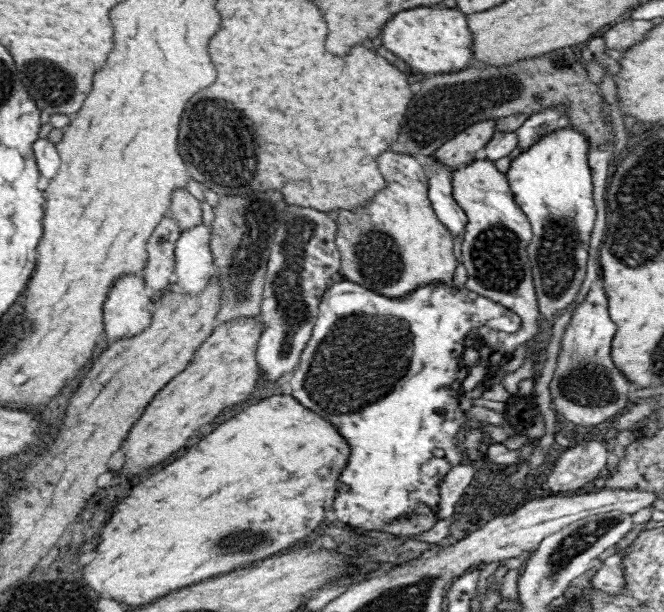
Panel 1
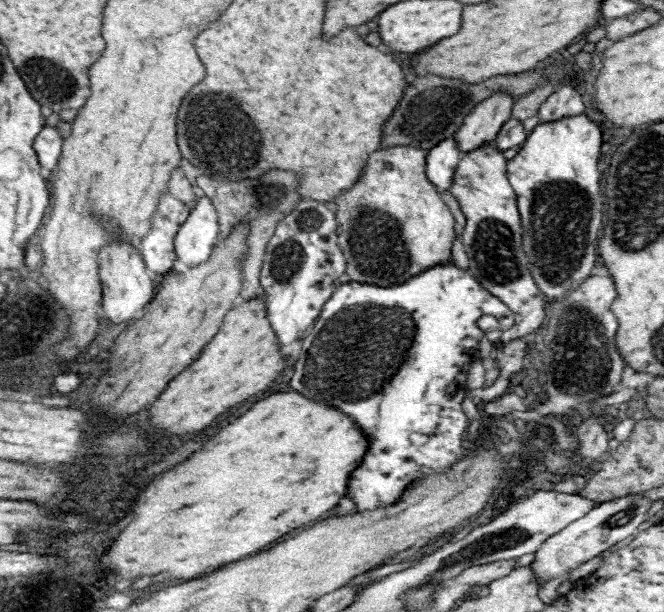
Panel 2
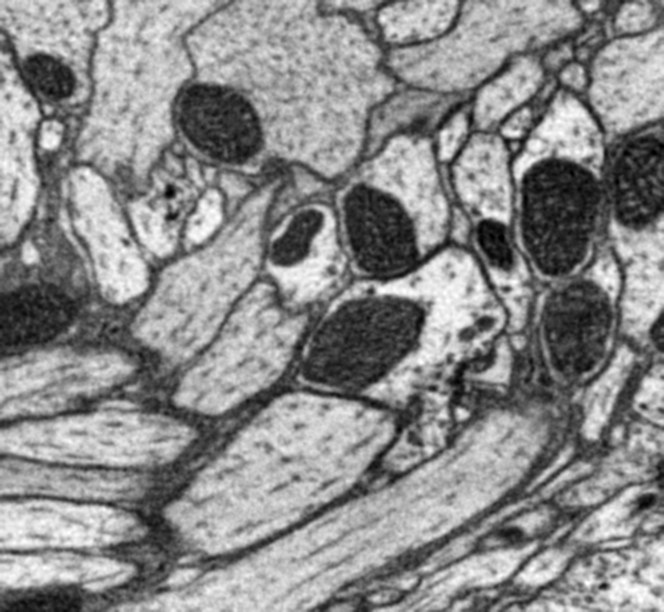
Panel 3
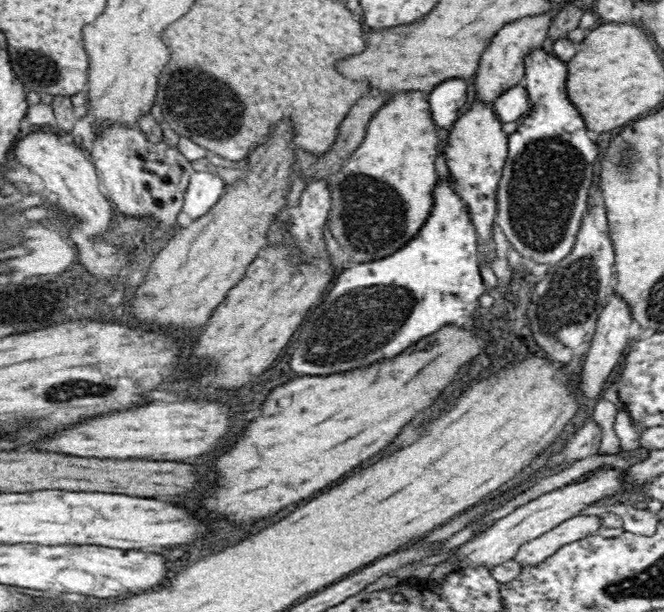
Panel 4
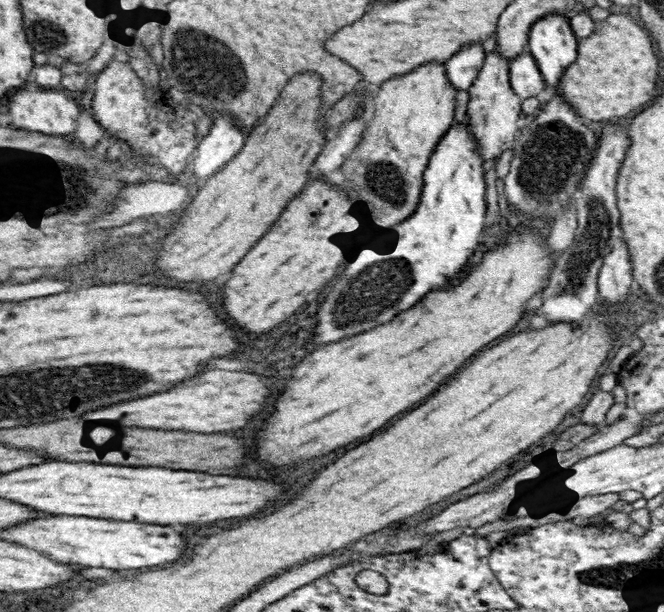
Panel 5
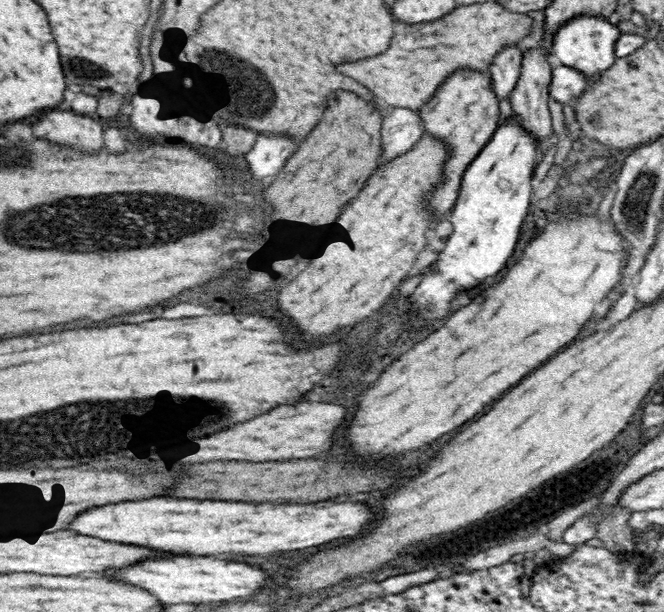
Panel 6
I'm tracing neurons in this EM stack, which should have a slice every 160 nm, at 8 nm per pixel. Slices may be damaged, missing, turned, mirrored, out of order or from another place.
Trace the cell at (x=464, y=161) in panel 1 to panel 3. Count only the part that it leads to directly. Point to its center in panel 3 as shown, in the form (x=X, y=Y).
(x=499, y=97)

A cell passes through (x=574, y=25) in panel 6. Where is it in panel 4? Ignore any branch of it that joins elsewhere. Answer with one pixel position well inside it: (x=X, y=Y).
(x=542, y=195)

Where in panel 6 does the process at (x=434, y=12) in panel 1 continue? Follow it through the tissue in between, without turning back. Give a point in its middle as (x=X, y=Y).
(x=417, y=1)

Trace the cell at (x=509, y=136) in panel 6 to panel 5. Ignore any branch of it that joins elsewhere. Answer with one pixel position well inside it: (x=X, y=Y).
(x=388, y=275)

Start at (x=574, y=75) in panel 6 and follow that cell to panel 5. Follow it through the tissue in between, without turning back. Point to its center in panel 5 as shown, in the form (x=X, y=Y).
(x=523, y=75)

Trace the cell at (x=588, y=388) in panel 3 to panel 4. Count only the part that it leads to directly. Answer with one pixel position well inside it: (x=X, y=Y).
(x=608, y=340)

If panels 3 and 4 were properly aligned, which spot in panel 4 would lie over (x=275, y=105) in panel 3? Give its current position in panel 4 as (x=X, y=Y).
(x=261, y=97)

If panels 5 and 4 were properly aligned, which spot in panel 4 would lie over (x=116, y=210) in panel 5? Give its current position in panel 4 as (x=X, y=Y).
(x=115, y=239)

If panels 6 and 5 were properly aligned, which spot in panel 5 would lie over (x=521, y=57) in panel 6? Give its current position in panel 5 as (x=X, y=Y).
(x=490, y=30)

